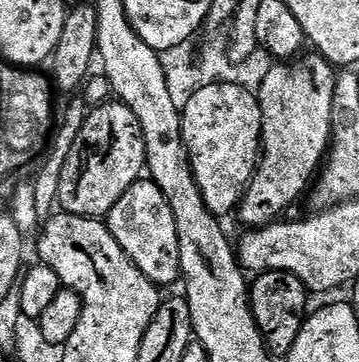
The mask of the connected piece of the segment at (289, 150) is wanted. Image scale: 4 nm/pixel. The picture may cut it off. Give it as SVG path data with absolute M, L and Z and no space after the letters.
M309 54L293 61L275 62L256 92L262 110L262 149L258 169L236 212L237 218L242 218L243 228L267 227L281 220L285 216L282 214L302 194L302 198L307 194L330 150L336 71L321 55Z

